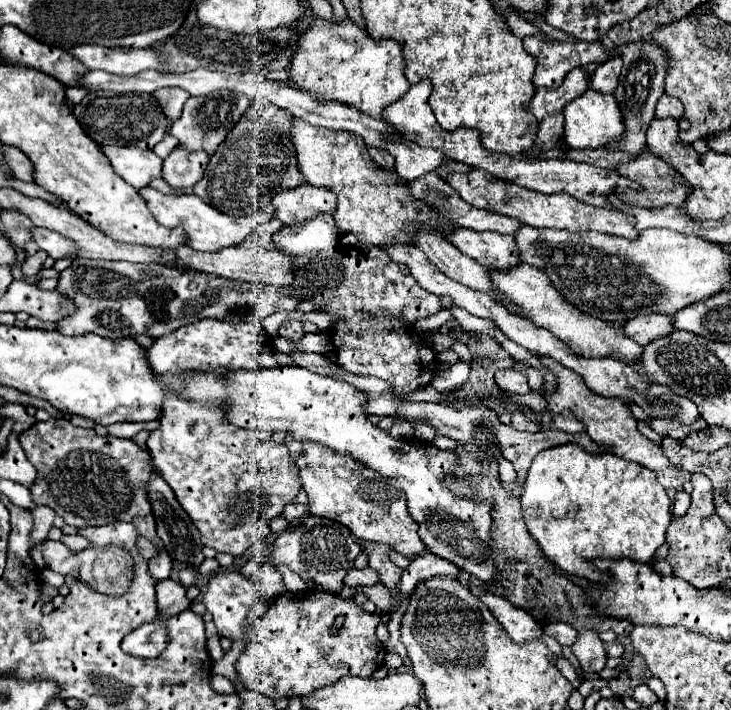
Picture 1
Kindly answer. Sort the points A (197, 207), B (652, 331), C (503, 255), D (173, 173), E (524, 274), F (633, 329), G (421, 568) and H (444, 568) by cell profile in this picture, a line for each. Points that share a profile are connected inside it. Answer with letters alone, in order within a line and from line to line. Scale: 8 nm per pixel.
A
B F
C
D
E
G H

